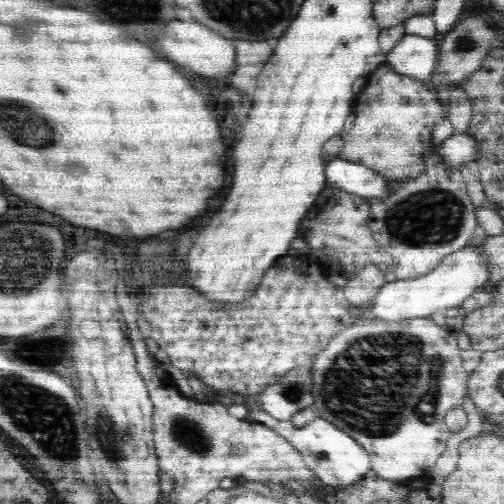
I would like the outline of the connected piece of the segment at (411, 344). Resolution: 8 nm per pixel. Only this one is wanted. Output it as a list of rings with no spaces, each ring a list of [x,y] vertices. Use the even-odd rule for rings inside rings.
[[[356,317],[356,322],[350,328],[346,328],[344,332],[338,332],[330,340],[330,344],[314,358],[314,364],[312,364],[312,382],[314,382],[312,396],[314,396],[314,408],[318,410],[320,418],[324,418],[324,420],[336,424],[340,430],[348,432],[348,436],[352,436],[358,444],[361,444],[368,451],[371,470],[380,478],[398,484],[407,484],[416,478],[426,480],[430,471],[436,466],[436,461],[446,450],[446,441],[450,435],[450,429],[448,429],[445,421],[446,413],[449,410],[461,407],[464,396],[468,396],[467,378],[469,374],[464,370],[461,350],[456,344],[457,332],[452,327],[444,326],[441,320],[434,323],[430,317],[392,322],[376,319],[376,317],[360,317],[360,320]],[[374,344],[380,344],[380,348],[384,346],[384,352],[374,352],[376,356],[382,356],[384,360],[372,360],[372,348],[374,348]]]

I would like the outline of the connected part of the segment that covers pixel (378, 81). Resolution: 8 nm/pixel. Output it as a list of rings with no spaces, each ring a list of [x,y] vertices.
[[[386,61],[366,76],[366,85],[354,96],[352,112],[341,132],[344,146],[337,159],[362,164],[388,178],[412,179],[422,174],[426,168],[423,155],[426,150],[434,150],[432,128],[444,117],[445,108],[446,105],[440,101],[440,97],[434,91],[428,89],[420,80],[394,72]]]

